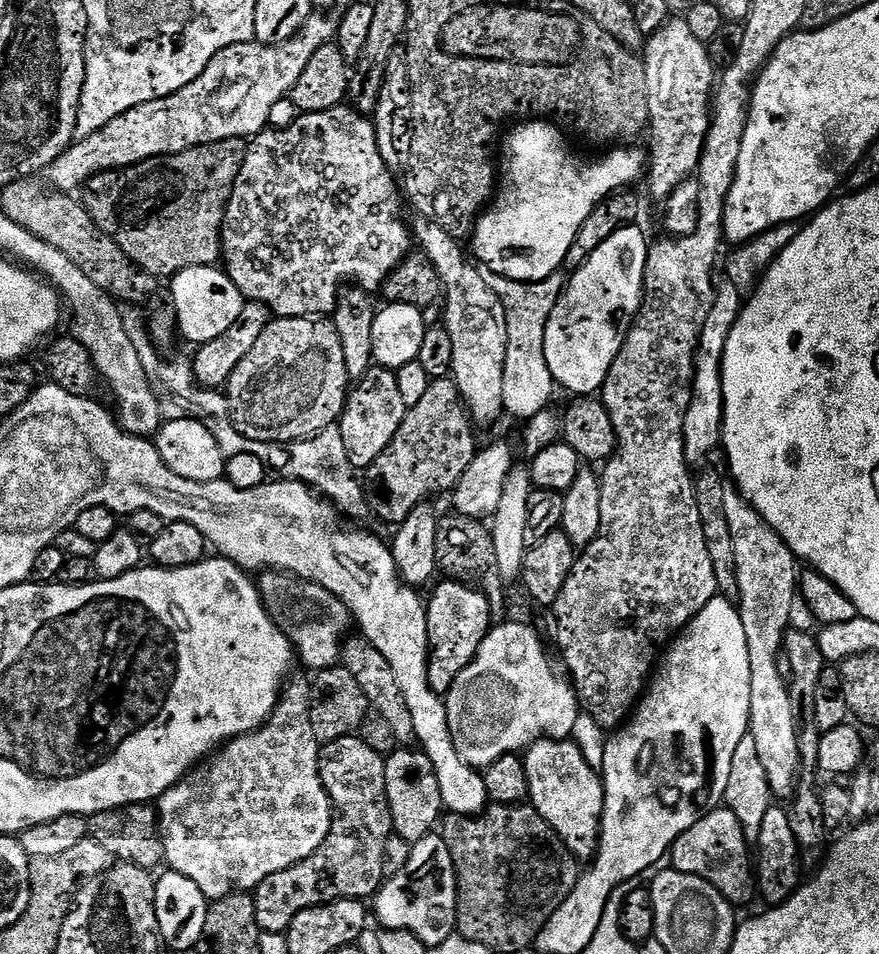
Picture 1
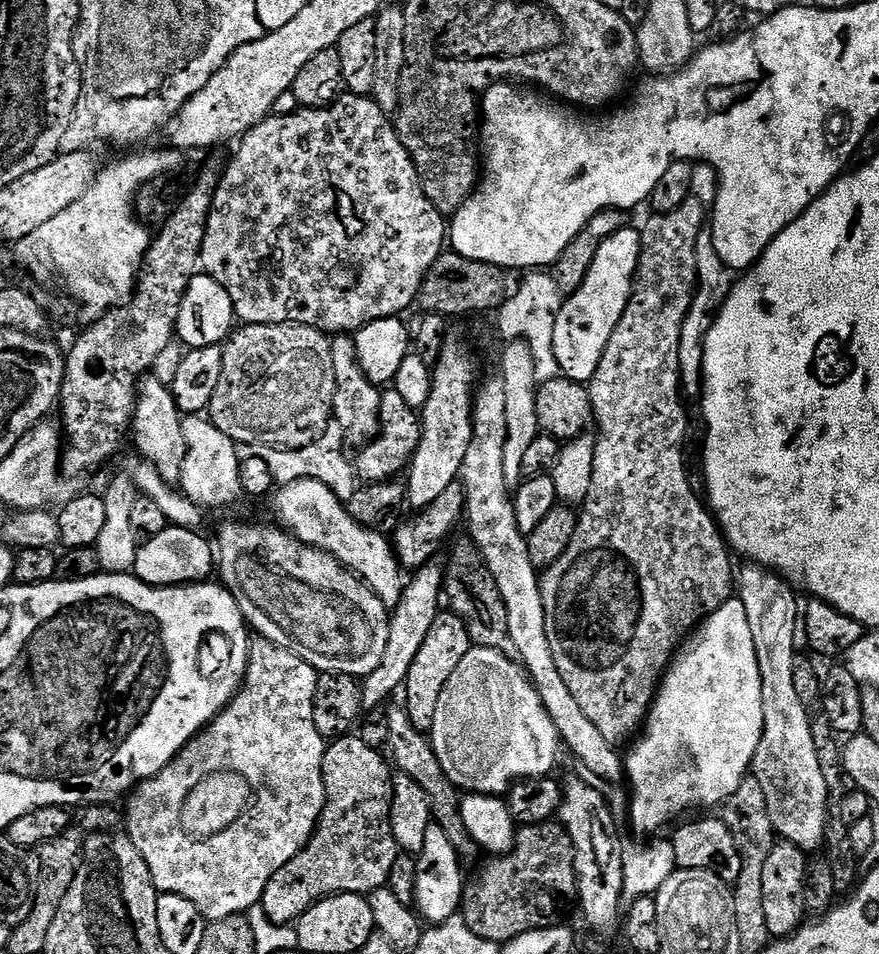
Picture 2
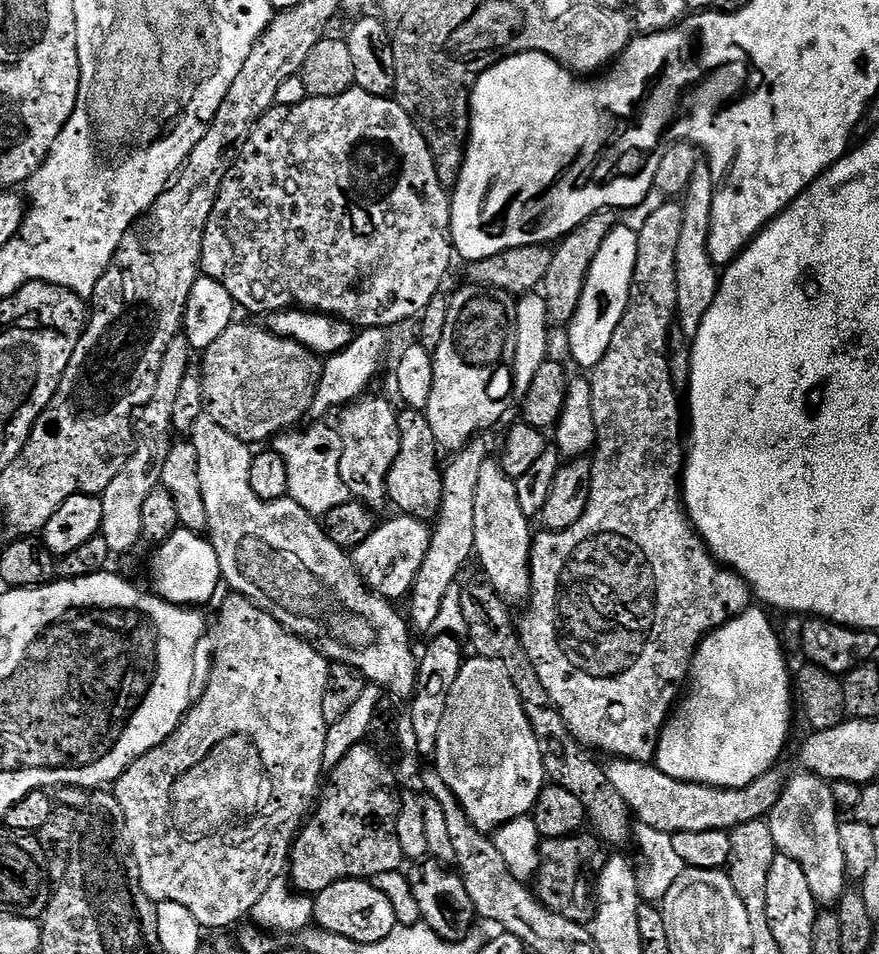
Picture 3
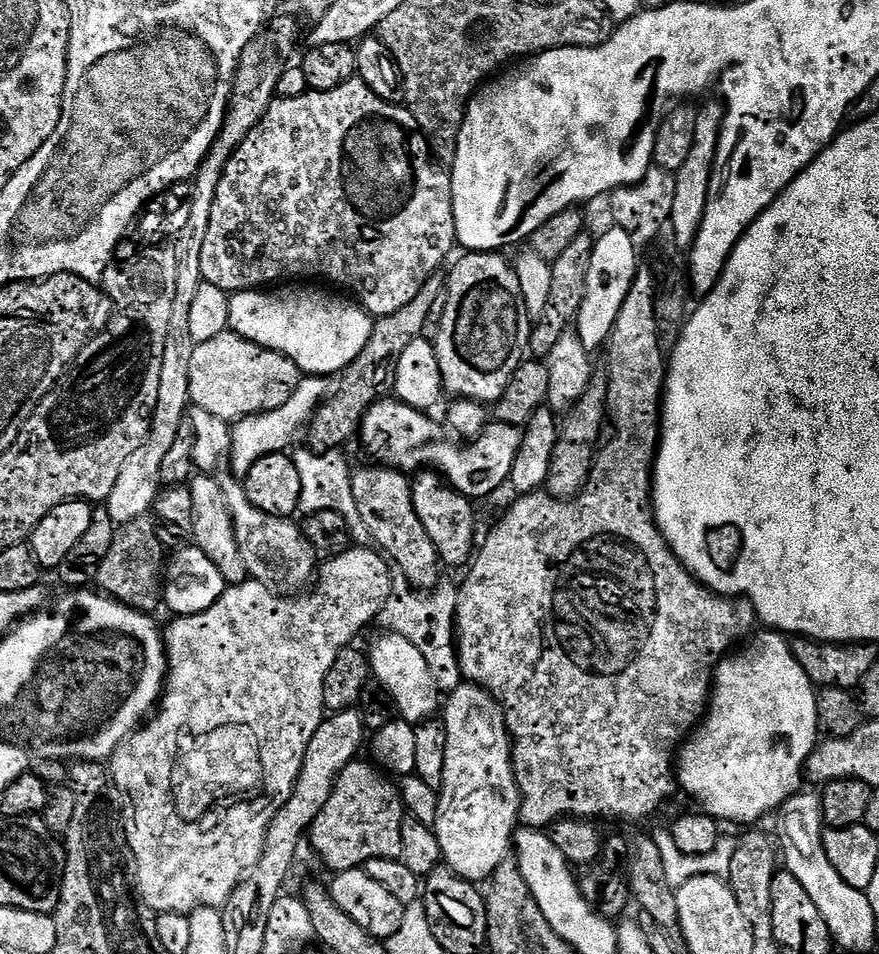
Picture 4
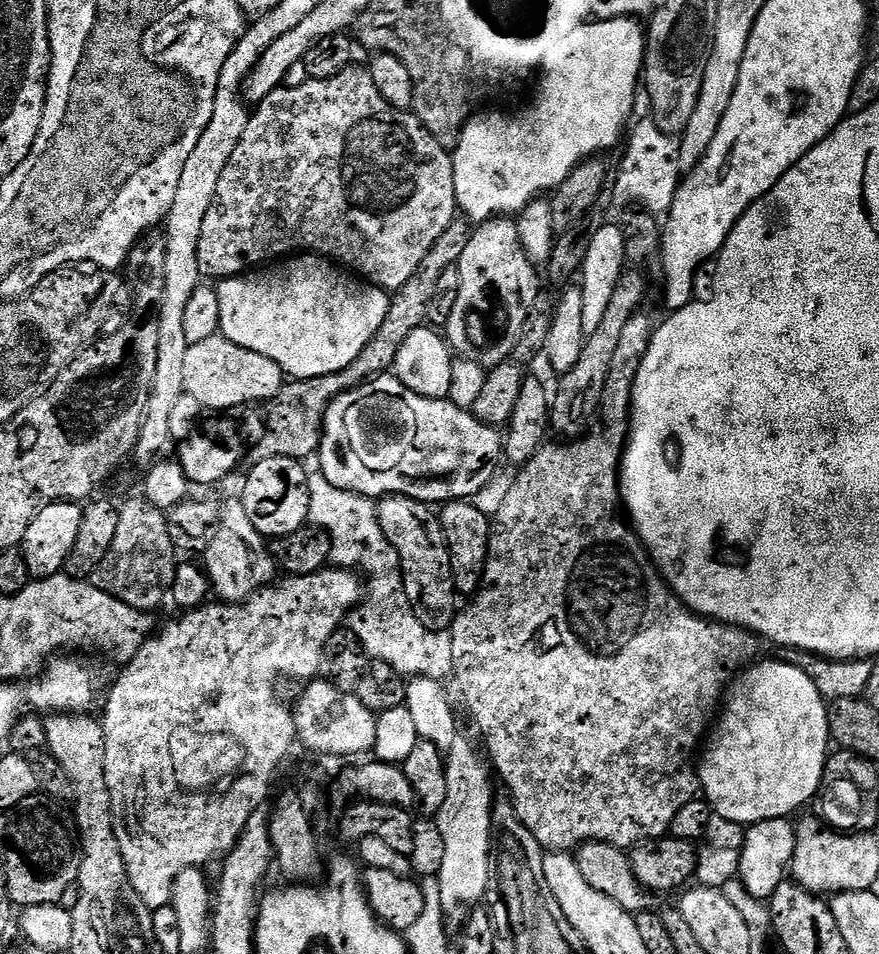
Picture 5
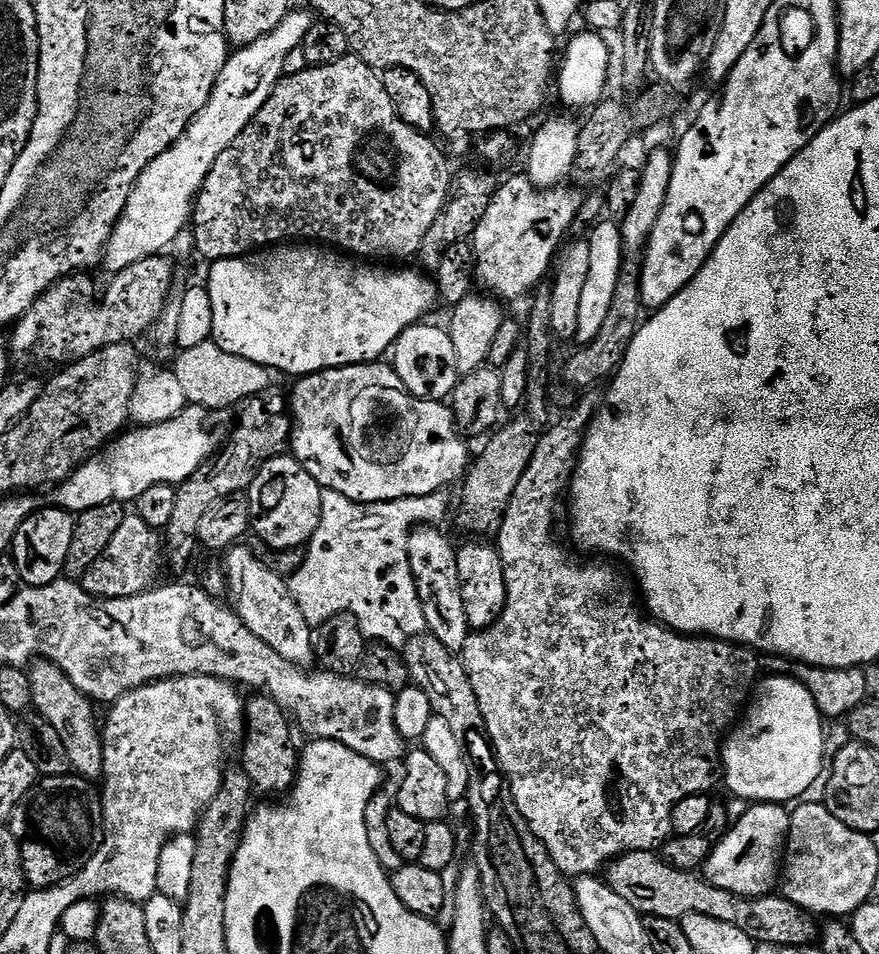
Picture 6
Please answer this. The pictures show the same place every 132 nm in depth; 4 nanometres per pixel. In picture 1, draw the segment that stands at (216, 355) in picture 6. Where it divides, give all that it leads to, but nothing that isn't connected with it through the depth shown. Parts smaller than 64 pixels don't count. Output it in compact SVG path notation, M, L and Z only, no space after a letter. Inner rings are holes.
M286 316L273 319L262 330L262 338L254 342L250 354L238 362L234 374L230 374L226 385L230 420L240 435L256 443L290 443L307 440L337 423L344 413L350 391L350 379L338 332L331 319L315 316Z

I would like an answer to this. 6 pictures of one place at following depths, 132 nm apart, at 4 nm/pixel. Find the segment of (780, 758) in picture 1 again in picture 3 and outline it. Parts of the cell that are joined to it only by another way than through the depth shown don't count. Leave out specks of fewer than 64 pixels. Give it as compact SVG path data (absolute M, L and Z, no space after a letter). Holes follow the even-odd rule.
M811 774L799 775L785 783L784 792L774 806L768 825L774 834L777 853L794 858L794 862L802 866L816 901L824 906L832 906L846 891L844 880L847 864L842 852L841 821L836 820L838 807L829 781L819 780Z

